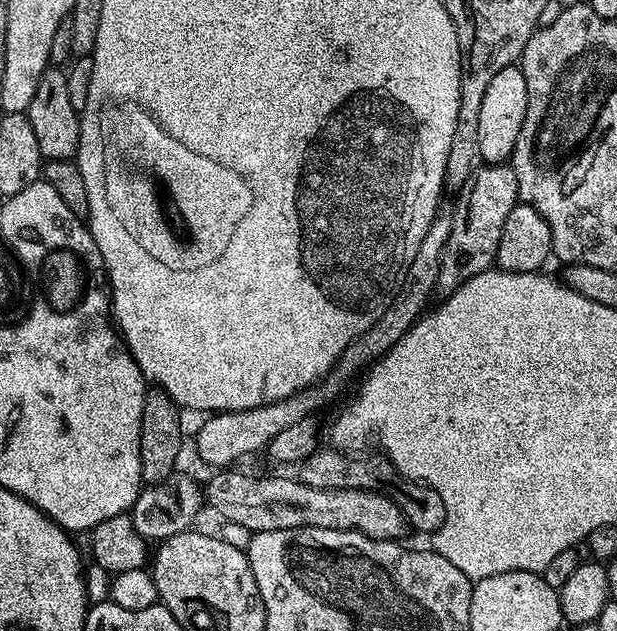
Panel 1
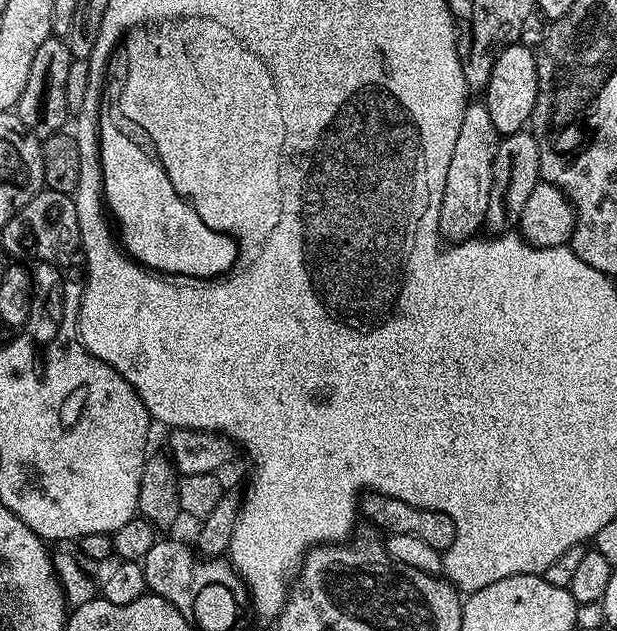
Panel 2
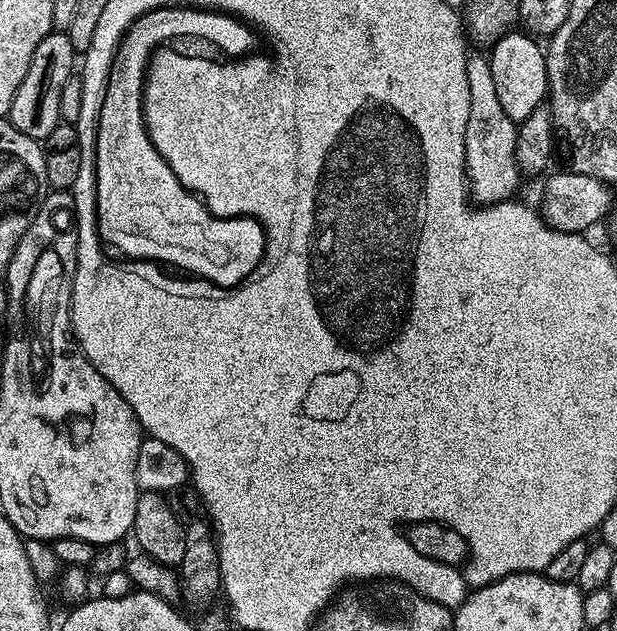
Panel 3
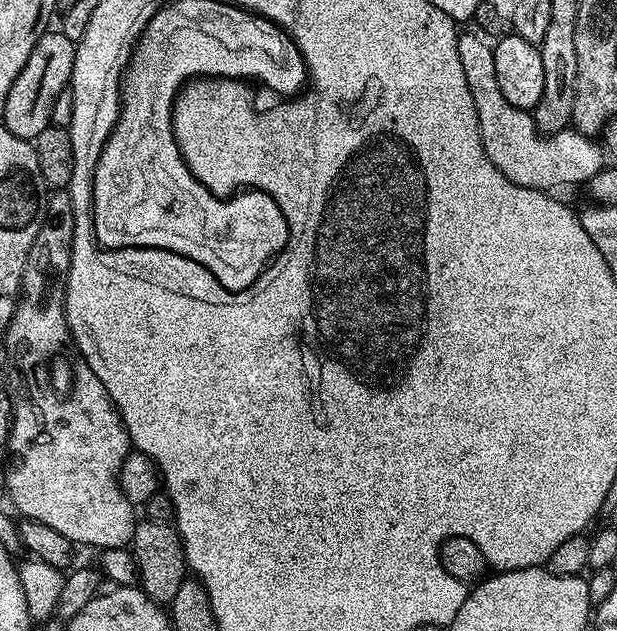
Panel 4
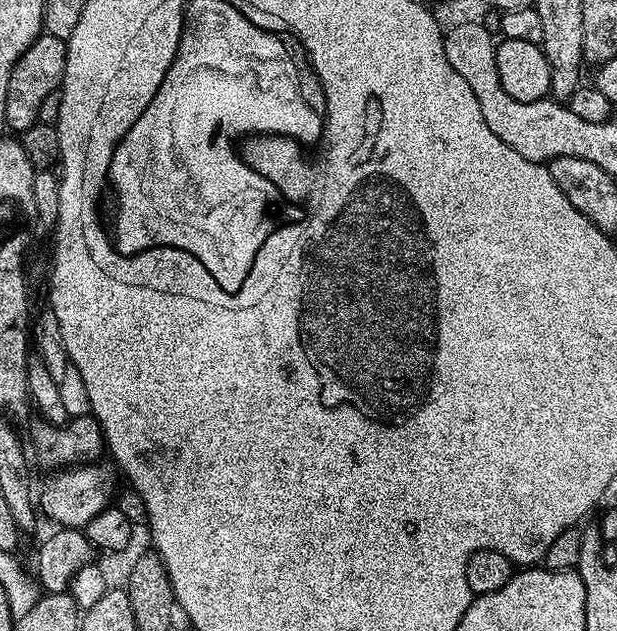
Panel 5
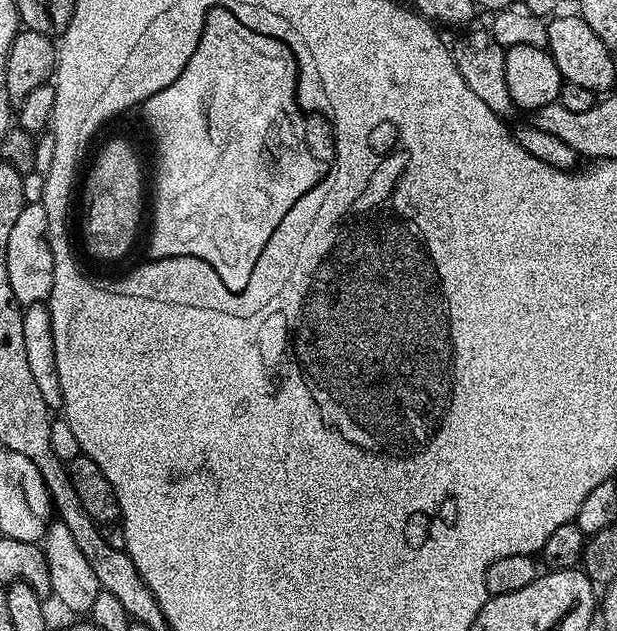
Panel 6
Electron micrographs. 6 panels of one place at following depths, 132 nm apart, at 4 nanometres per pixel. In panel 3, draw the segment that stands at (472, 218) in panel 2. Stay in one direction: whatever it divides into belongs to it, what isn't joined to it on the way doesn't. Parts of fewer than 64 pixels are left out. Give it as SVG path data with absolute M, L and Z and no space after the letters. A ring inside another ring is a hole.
M469 55L466 62L466 83L470 85L470 118L466 118L464 135L464 166L471 193L481 199L483 205L498 204L515 197L520 184L522 165L516 151L517 121L502 110L498 102L498 90L494 90L494 78L488 65L489 57Z

